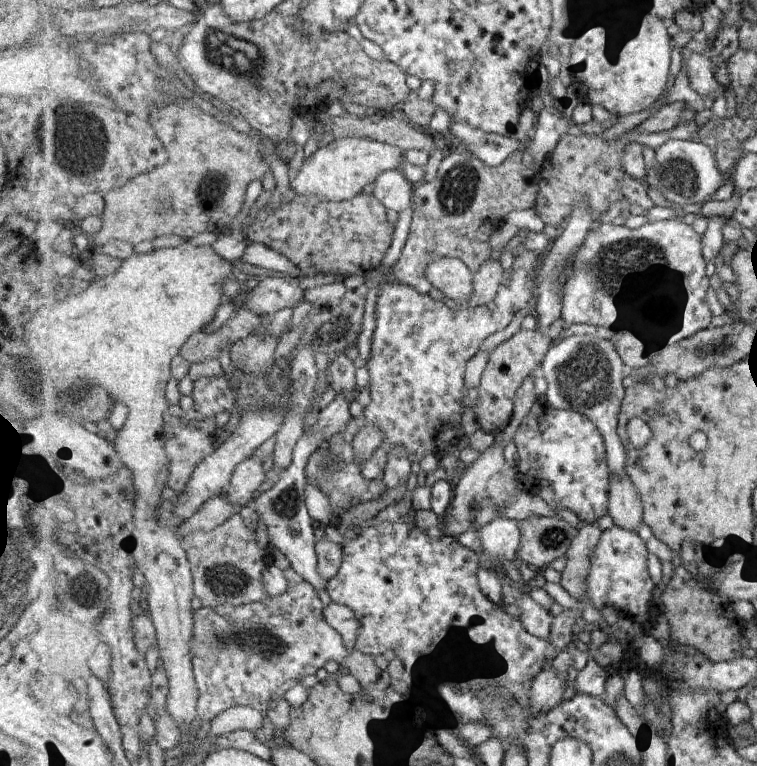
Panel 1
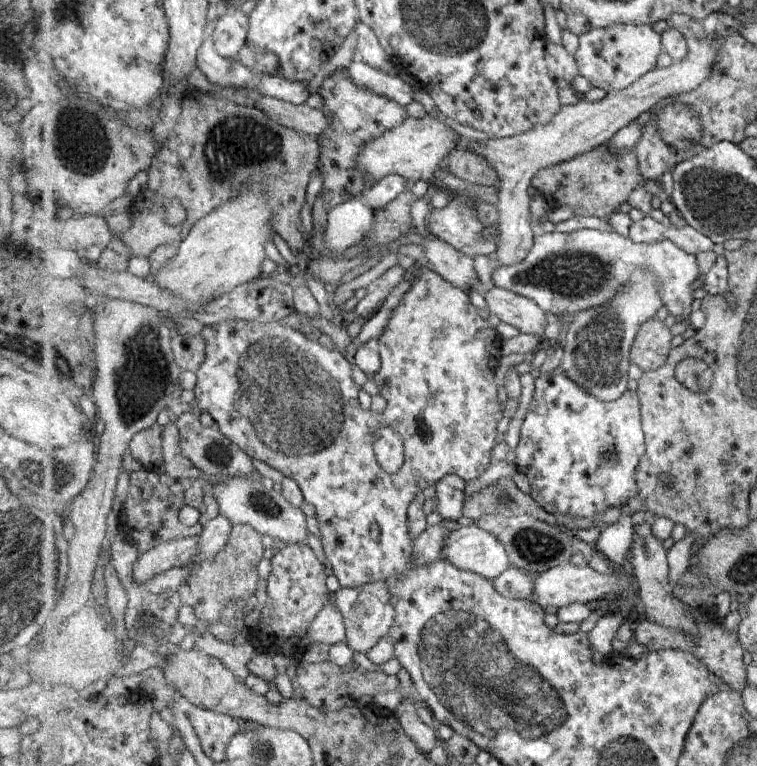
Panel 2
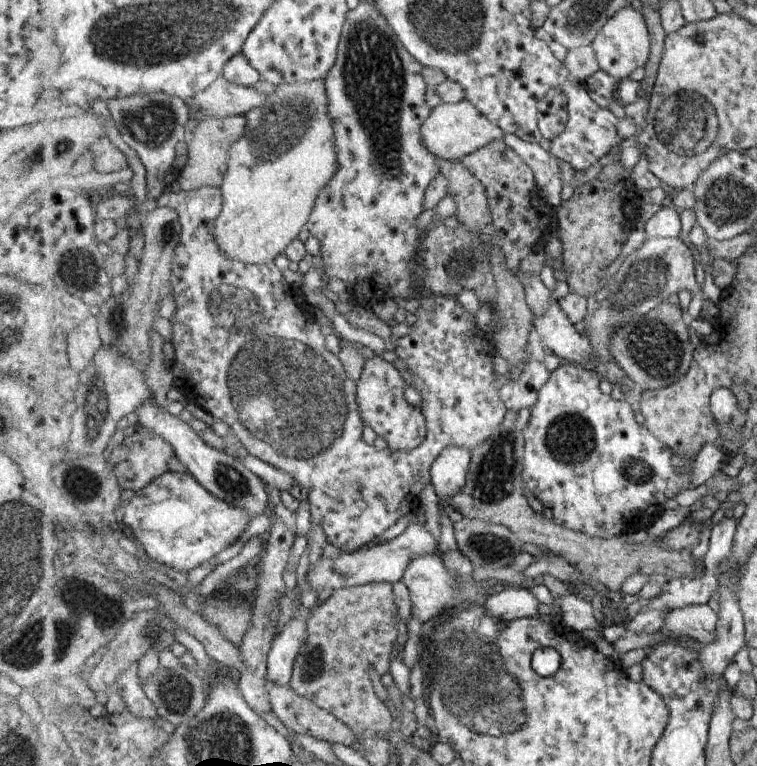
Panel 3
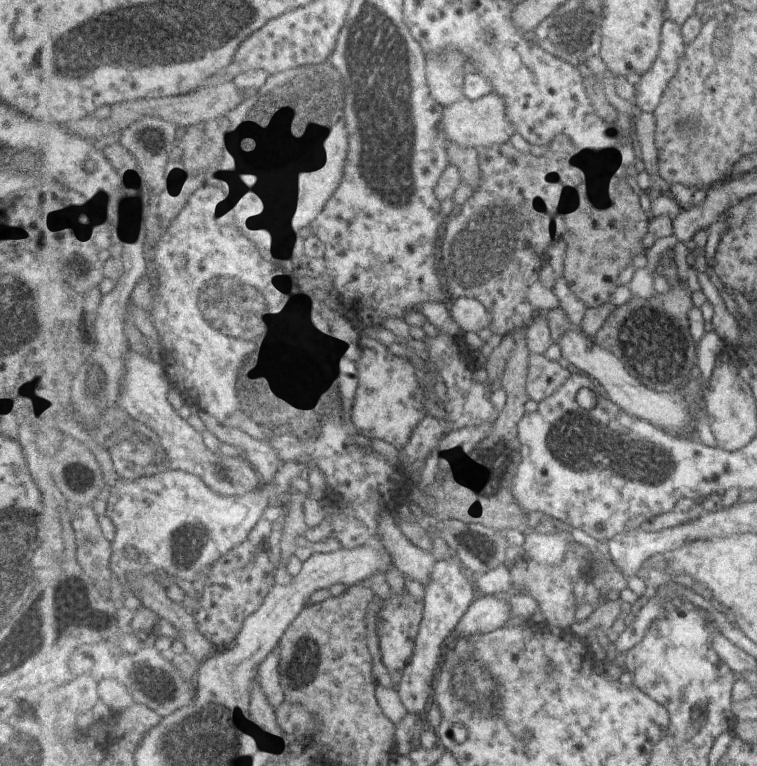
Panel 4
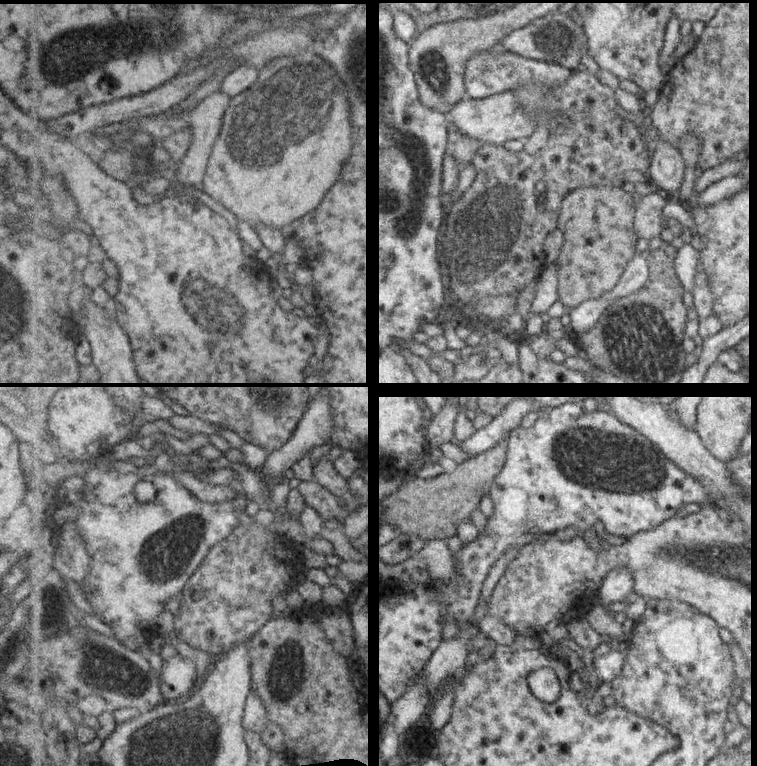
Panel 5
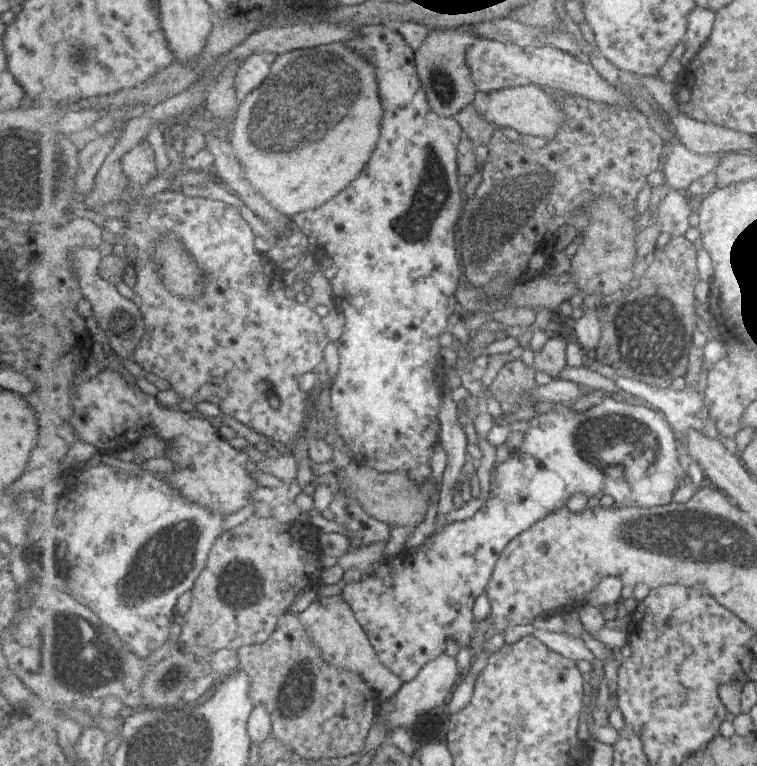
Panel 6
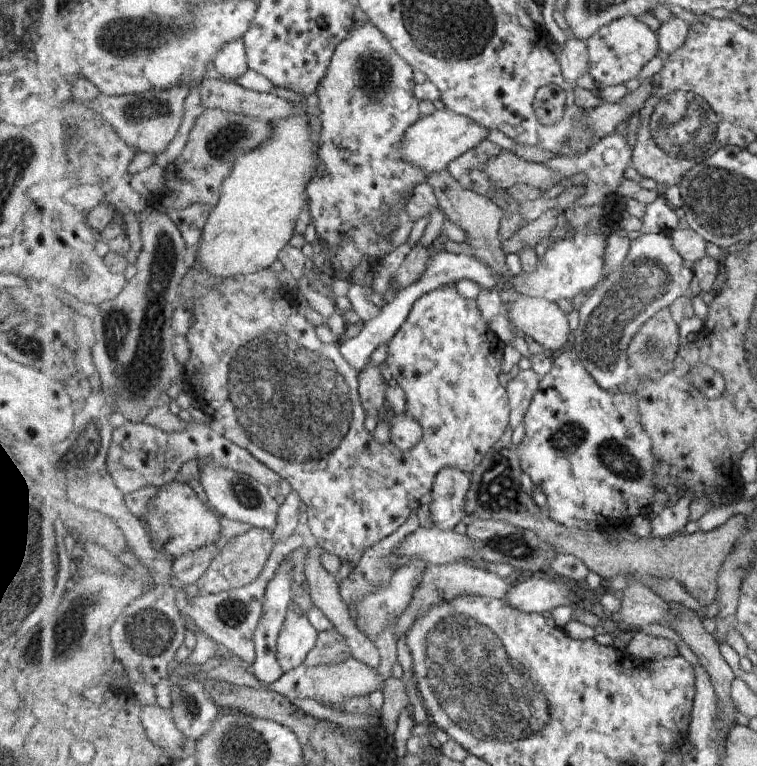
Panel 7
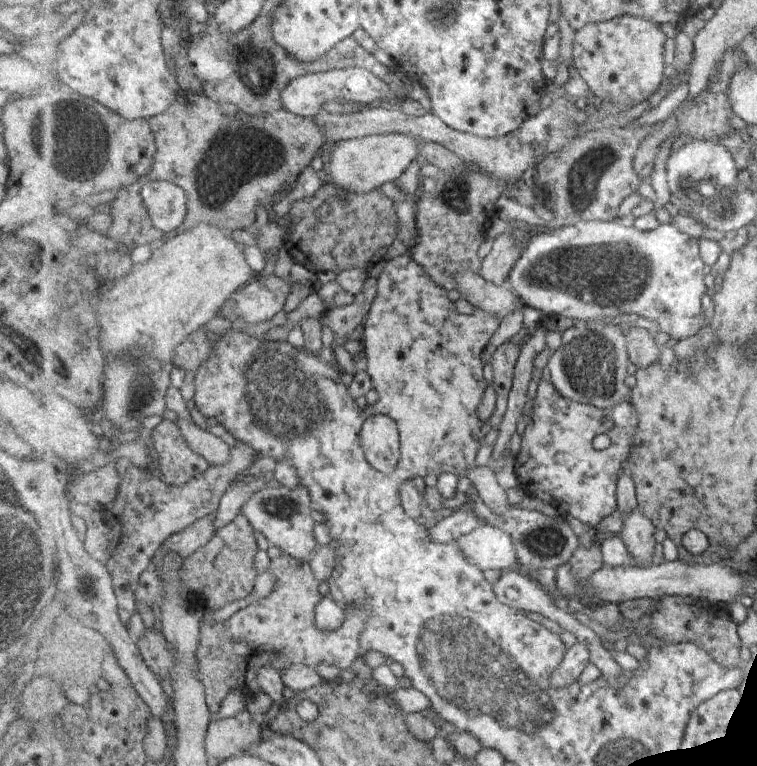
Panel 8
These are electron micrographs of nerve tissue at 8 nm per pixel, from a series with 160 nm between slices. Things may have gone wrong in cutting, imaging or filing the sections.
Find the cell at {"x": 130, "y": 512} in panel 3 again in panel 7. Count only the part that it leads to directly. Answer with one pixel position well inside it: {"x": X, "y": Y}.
{"x": 179, "y": 520}

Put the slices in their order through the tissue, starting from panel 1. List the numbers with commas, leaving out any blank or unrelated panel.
1, 8, 2, 7, 3, 4, 5, 6

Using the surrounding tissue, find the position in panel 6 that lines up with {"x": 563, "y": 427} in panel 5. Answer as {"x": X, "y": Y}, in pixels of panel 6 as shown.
{"x": 569, "y": 413}

